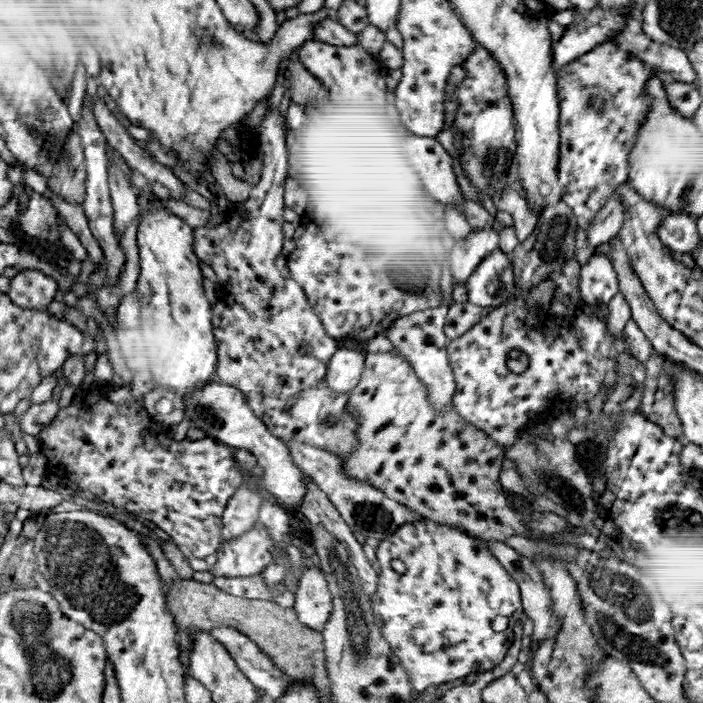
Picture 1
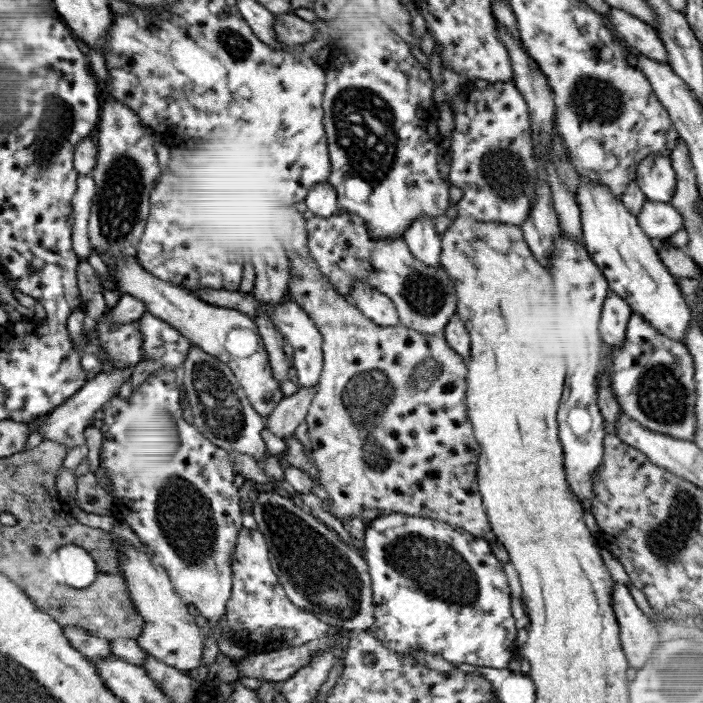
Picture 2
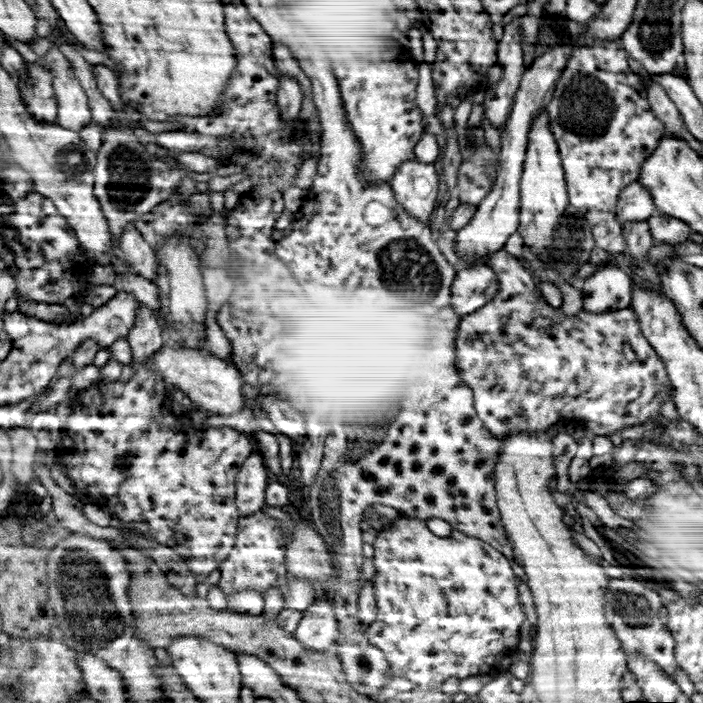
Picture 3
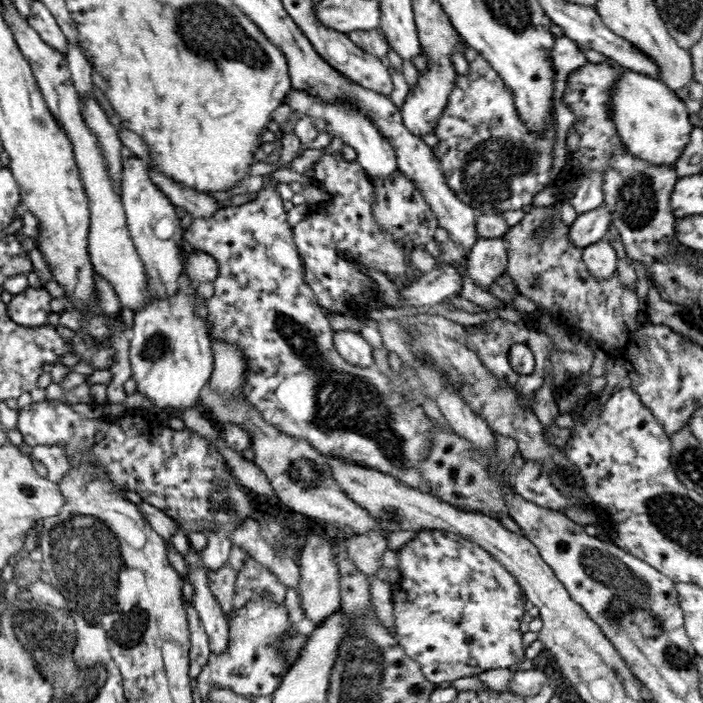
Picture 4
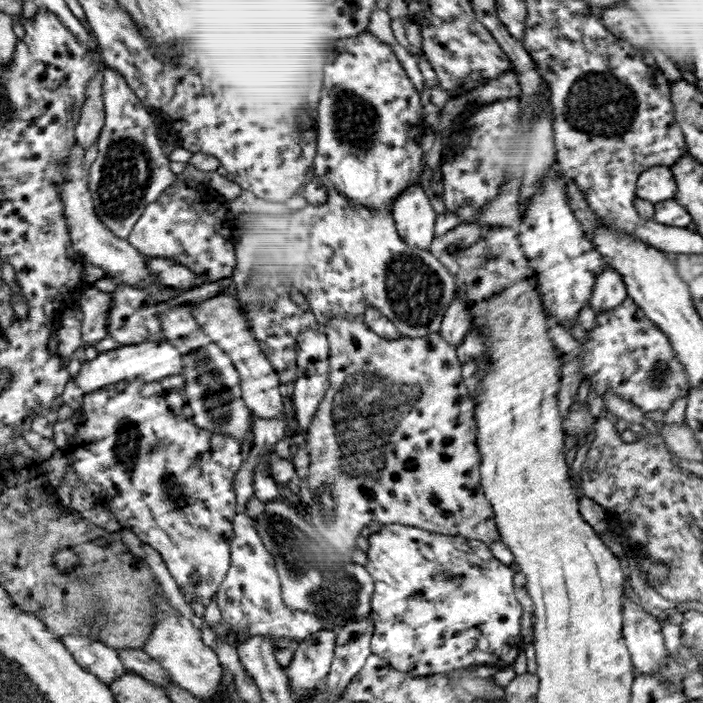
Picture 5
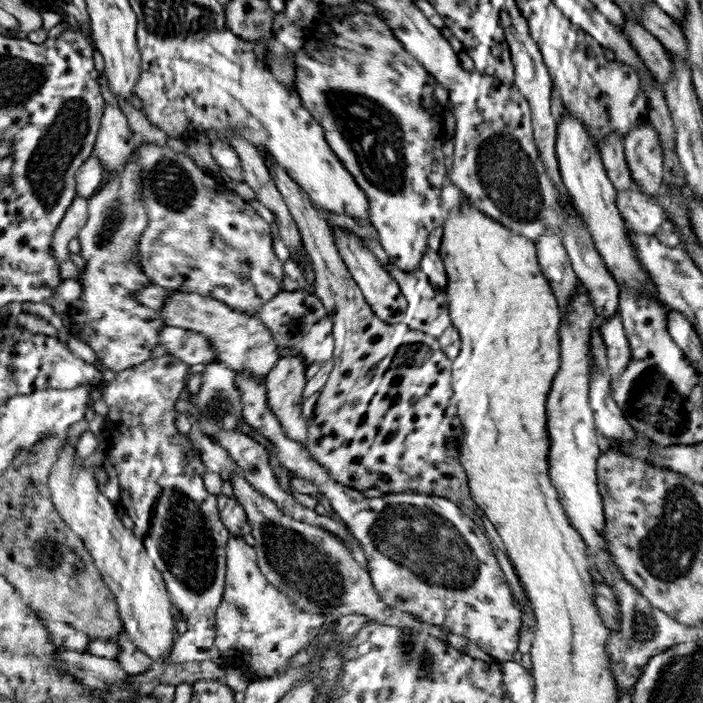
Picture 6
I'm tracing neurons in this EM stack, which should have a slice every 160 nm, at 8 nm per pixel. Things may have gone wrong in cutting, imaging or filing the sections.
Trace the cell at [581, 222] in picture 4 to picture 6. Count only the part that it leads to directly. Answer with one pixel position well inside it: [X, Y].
[643, 153]

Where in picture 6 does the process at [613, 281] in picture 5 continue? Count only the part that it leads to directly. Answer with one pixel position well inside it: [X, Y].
[618, 354]

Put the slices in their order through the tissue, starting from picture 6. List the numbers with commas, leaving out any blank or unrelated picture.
6, 2, 5, 3, 1, 4

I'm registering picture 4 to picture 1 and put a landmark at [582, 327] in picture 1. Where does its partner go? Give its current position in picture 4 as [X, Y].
[585, 320]

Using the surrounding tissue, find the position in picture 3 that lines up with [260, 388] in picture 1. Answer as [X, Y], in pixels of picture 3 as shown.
[263, 366]

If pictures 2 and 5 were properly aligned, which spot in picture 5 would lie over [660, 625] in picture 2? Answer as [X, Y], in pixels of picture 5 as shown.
[658, 613]

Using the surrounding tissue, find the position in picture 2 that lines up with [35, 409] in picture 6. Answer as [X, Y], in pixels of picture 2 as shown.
[47, 417]

